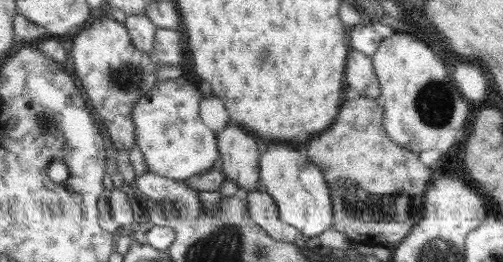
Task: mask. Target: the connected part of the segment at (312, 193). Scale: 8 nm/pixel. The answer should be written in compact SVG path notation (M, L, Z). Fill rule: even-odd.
M272 142L260 158L261 183L279 206L279 216L303 235L317 237L333 228L333 199L323 170L309 158L304 145Z

